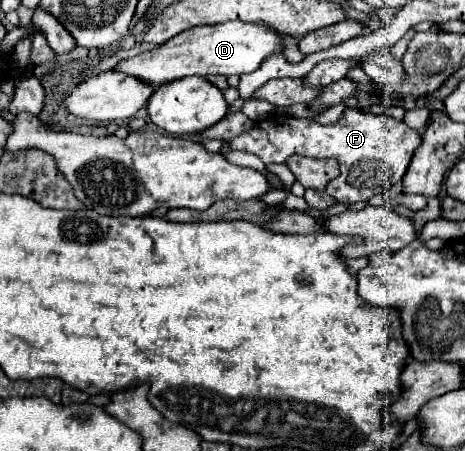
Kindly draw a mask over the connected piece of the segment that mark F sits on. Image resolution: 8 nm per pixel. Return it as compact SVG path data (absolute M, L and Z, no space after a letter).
M346 109L344 117L334 125L318 125L310 119L296 119L292 116L275 115L256 122L252 129L248 129L244 135L234 137L228 141L230 149L236 151L248 151L258 155L266 165L270 163L286 163L288 157L300 155L300 157L334 157L338 161L340 175L328 183L326 193L332 195L338 203L354 203L354 201L368 201L376 193L382 193L382 187L364 187L356 189L348 185L348 171L354 163L360 161L390 161L394 163L394 185L400 183L404 177L408 163L422 143L422 137L416 129L408 127L404 121L396 121L386 115L372 115L364 113L360 109Z

